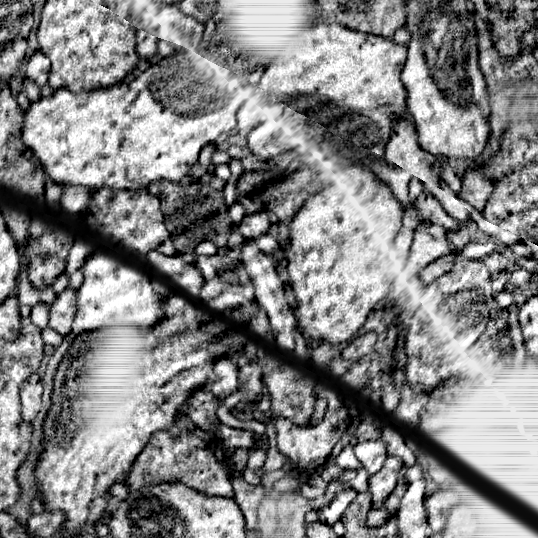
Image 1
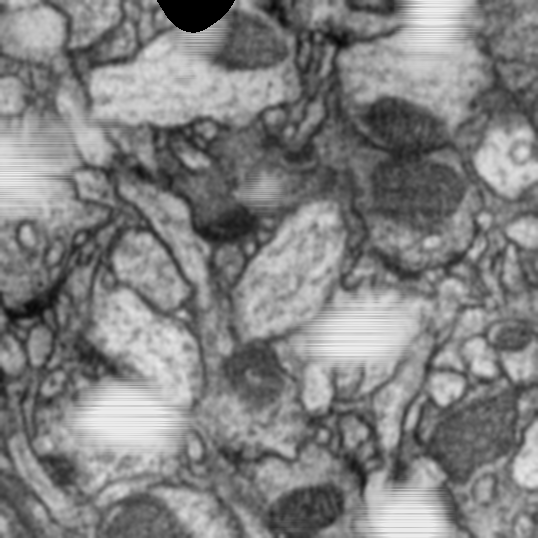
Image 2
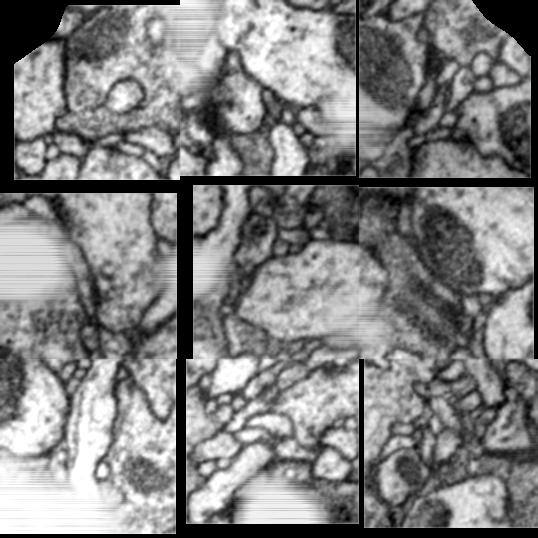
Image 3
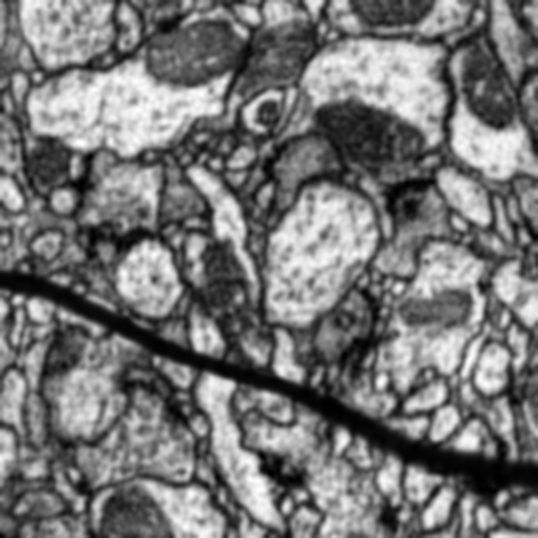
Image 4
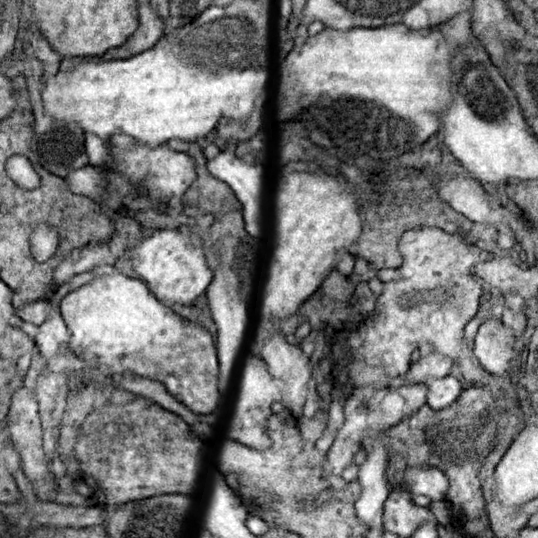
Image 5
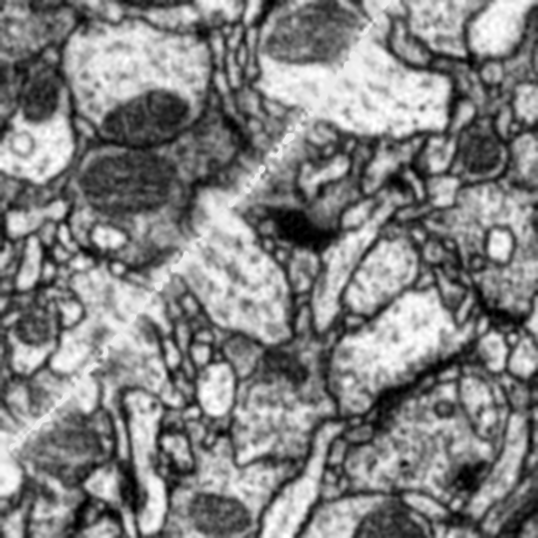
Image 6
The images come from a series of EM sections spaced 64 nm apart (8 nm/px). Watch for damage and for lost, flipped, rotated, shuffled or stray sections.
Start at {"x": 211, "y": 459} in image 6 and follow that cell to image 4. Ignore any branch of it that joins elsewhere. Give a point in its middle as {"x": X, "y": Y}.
{"x": 351, "y": 507}

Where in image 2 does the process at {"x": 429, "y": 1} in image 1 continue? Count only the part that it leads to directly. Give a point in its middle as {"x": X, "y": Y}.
{"x": 510, "y": 160}

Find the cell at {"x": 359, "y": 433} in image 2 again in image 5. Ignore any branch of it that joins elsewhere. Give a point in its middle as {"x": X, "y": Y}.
{"x": 343, "y": 454}

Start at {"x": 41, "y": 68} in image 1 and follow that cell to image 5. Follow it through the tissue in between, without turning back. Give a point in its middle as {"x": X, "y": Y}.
{"x": 45, "y": 52}

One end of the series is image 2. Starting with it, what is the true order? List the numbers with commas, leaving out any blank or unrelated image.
2, 6, 3, 5, 4, 1

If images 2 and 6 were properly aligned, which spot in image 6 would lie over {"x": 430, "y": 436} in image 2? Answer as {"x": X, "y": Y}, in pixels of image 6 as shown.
{"x": 101, "y": 443}

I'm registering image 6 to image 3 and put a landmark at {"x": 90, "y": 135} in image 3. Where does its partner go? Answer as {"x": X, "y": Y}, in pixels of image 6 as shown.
{"x": 498, "y": 298}

